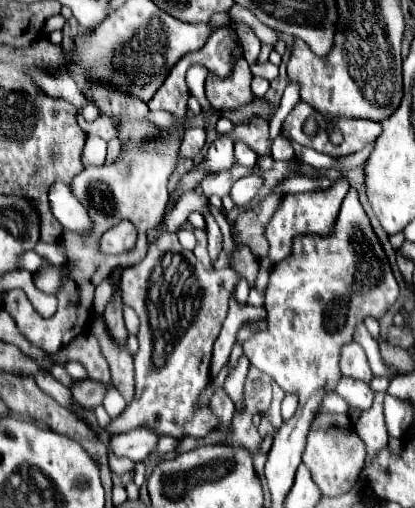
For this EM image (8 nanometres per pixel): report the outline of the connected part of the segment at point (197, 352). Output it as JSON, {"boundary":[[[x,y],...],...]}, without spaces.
{"boundary":[[[163,221],[155,227],[157,237],[149,243],[147,257],[131,267],[125,269],[121,275],[121,289],[123,289],[123,303],[133,307],[139,315],[141,327],[139,327],[139,351],[133,355],[135,363],[135,397],[133,401],[123,409],[123,413],[117,419],[111,419],[107,427],[101,427],[107,435],[119,435],[127,433],[137,427],[155,429],[159,437],[171,435],[171,437],[205,437],[211,429],[217,427],[215,417],[211,415],[209,407],[199,409],[193,413],[193,405],[201,393],[209,385],[209,361],[211,361],[211,349],[213,343],[221,331],[223,319],[227,315],[227,301],[231,289],[237,285],[237,273],[233,269],[207,269],[201,265],[201,261],[193,255],[193,251],[183,249],[175,237],[175,233],[167,231]]]}

